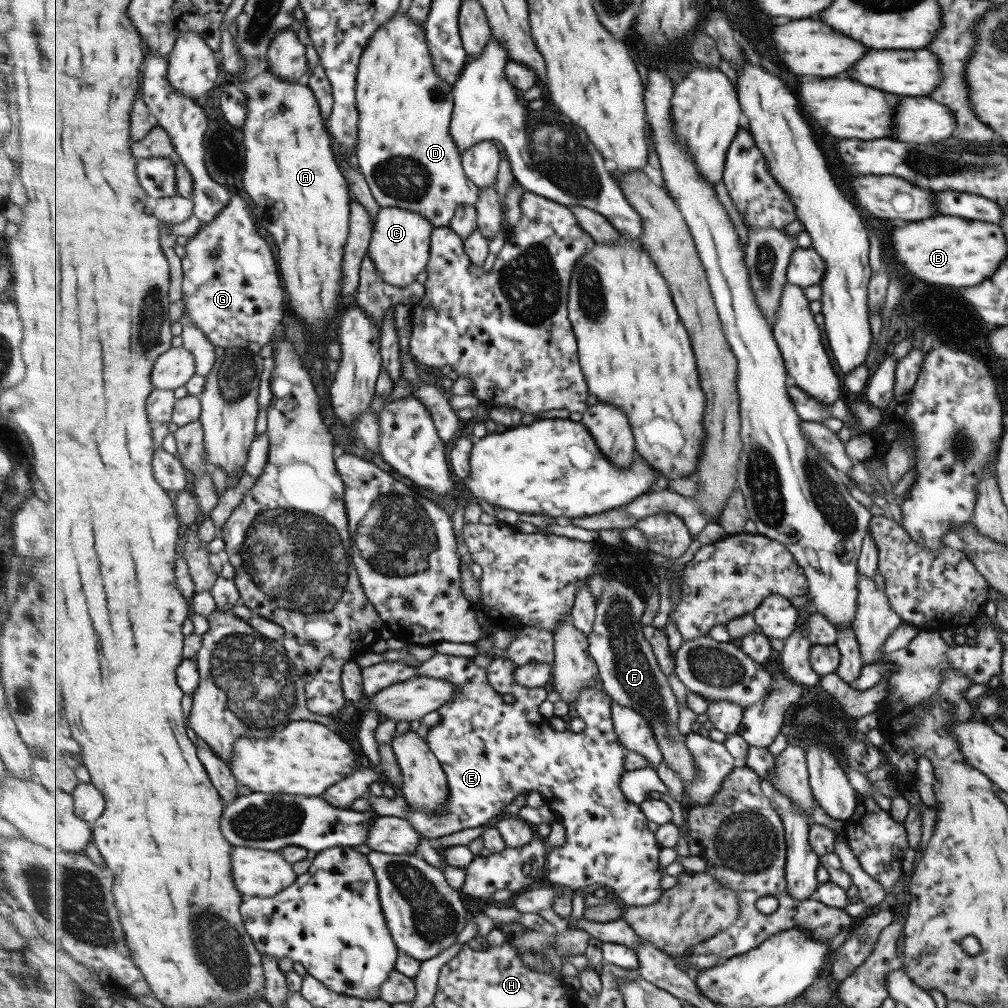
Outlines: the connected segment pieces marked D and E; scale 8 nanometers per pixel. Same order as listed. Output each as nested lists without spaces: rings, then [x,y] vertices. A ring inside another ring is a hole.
[[[396,12],[396,16],[381,26],[381,29],[375,33],[372,41],[368,44],[368,48],[365,49],[364,56],[362,56],[360,62],[360,72],[358,73],[358,85],[356,88],[356,101],[358,104],[358,110],[360,111],[360,123],[359,123],[359,138],[355,150],[355,161],[359,169],[364,174],[366,181],[369,183],[375,200],[382,207],[397,206],[399,208],[405,208],[422,214],[427,220],[431,221],[431,225],[436,228],[450,227],[453,218],[456,217],[458,208],[462,204],[472,204],[476,207],[480,202],[481,188],[478,187],[466,174],[464,165],[462,162],[462,154],[459,152],[456,142],[453,140],[450,126],[452,124],[452,114],[454,113],[454,96],[453,87],[443,80],[437,73],[434,67],[433,57],[429,48],[427,39],[426,26],[420,26],[406,13]]]
[[[435,653],[430,659],[420,663],[418,667],[418,676],[428,676],[429,678],[440,678],[441,680],[448,680],[456,686],[456,695],[451,699],[451,702],[446,702],[445,706],[441,706],[438,710],[440,720],[437,724],[429,728],[428,736],[426,737],[427,743],[431,751],[440,760],[445,773],[447,774],[448,784],[449,784],[449,798],[448,804],[436,812],[436,814],[426,814],[420,810],[416,810],[407,802],[408,810],[408,820],[427,838],[436,839],[439,836],[449,836],[453,832],[459,832],[459,830],[465,830],[465,828],[477,828],[477,826],[484,826],[495,822],[500,817],[505,815],[505,810],[511,806],[511,802],[517,798],[517,796],[525,796],[529,792],[536,791],[543,797],[543,801],[546,803],[551,810],[556,814],[556,818],[561,822],[565,828],[565,844],[559,848],[553,848],[553,850],[548,854],[547,871],[546,878],[549,883],[554,886],[569,886],[573,890],[582,889],[584,886],[591,886],[591,884],[602,884],[603,887],[608,886],[612,888],[615,892],[615,897],[619,899],[624,906],[645,906],[658,901],[663,895],[665,890],[661,889],[661,878],[665,872],[659,870],[659,854],[661,854],[661,849],[663,846],[656,839],[656,833],[649,830],[647,826],[646,814],[637,803],[629,802],[629,799],[625,797],[624,791],[621,789],[621,782],[624,778],[625,772],[625,756],[626,749],[619,743],[619,737],[617,737],[612,707],[614,702],[612,698],[604,691],[604,687],[598,688],[598,686],[586,686],[582,688],[582,693],[580,698],[576,700],[574,707],[578,712],[578,717],[580,717],[585,723],[586,728],[583,733],[573,733],[573,730],[565,730],[565,733],[557,732],[553,729],[553,719],[549,716],[545,716],[541,712],[541,706],[546,703],[547,698],[549,698],[549,687],[539,687],[539,688],[527,688],[521,686],[514,679],[514,670],[518,667],[516,662],[509,661],[509,659],[504,657],[493,657],[492,664],[487,668],[481,668],[475,665],[473,658],[471,657],[461,657],[453,656],[441,653]],[[502,694],[512,694],[515,697],[515,702],[513,704],[508,704],[503,700]]]

